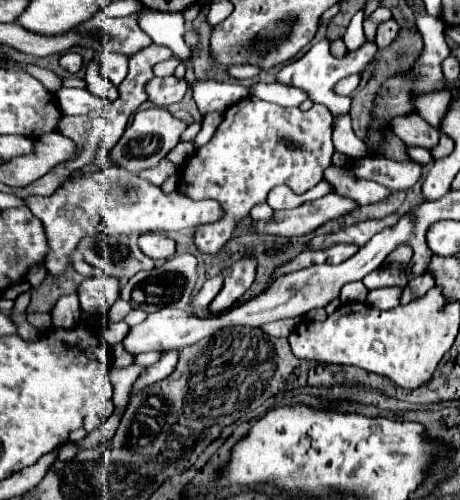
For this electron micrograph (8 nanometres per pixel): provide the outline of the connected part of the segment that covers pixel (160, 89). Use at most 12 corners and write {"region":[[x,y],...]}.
{"region":[[153,77],[145,85],[151,103],[169,107],[189,85],[175,77]]}

